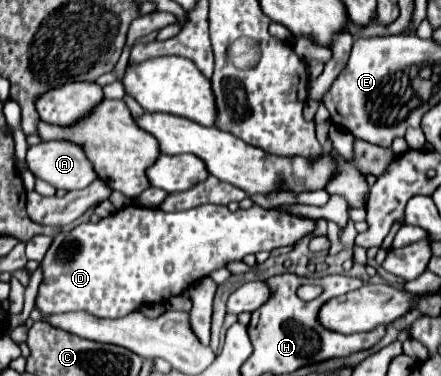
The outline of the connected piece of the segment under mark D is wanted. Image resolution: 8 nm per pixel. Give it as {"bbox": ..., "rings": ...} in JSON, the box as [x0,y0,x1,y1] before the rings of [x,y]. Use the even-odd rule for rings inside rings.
{"bbox":[37,204,315,318],"rings":[[[205,204],[185,212],[163,212],[159,208],[145,206],[125,206],[115,214],[103,218],[101,222],[87,222],[75,226],[67,234],[53,238],[51,248],[45,254],[43,282],[37,294],[37,308],[45,314],[57,312],[77,312],[85,310],[99,318],[121,318],[131,314],[137,306],[167,302],[179,296],[195,280],[207,276],[209,272],[223,268],[231,260],[241,260],[247,254],[257,254],[261,250],[275,250],[281,246],[291,246],[303,236],[315,230],[313,218],[303,218],[289,214],[285,210],[265,210],[261,206],[251,206],[249,210],[229,212],[227,206]]]}

